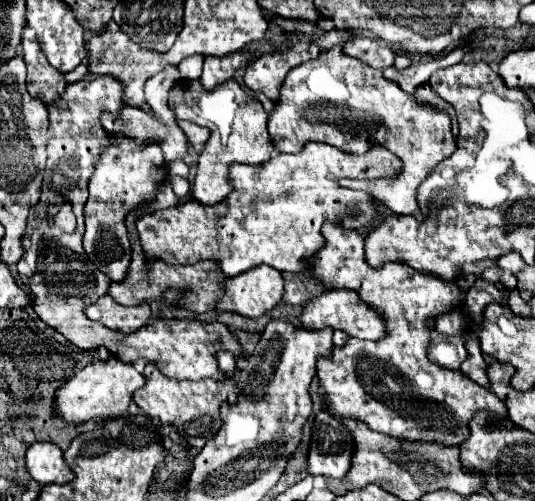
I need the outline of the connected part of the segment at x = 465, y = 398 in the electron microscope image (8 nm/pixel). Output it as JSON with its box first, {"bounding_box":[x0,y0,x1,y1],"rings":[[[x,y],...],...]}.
{"bounding_box":[308,222,512,446],"rings":[[[324,222],[322,234],[326,238],[322,250],[308,258],[308,270],[312,276],[324,284],[326,288],[348,288],[362,298],[362,302],[374,306],[376,312],[382,314],[384,326],[388,330],[388,338],[380,340],[356,340],[348,338],[342,348],[334,346],[332,356],[320,358],[316,362],[316,374],[320,378],[320,384],[326,388],[326,400],[330,406],[330,412],[334,416],[344,416],[344,418],[358,418],[366,422],[372,430],[378,430],[388,436],[396,438],[406,438],[406,440],[422,440],[422,442],[440,442],[444,446],[460,444],[468,436],[468,420],[474,416],[476,410],[492,410],[496,412],[502,420],[512,424],[508,420],[508,412],[504,402],[496,398],[490,390],[478,386],[476,382],[464,378],[458,370],[448,370],[442,366],[436,366],[428,360],[426,352],[430,346],[430,330],[426,328],[426,318],[434,316],[438,318],[440,314],[460,308],[460,300],[464,302],[464,294],[458,290],[456,282],[444,282],[436,276],[428,276],[422,272],[412,270],[406,264],[384,264],[384,268],[374,270],[366,264],[364,260],[364,238],[360,236],[358,230],[344,230],[336,222]]]}

